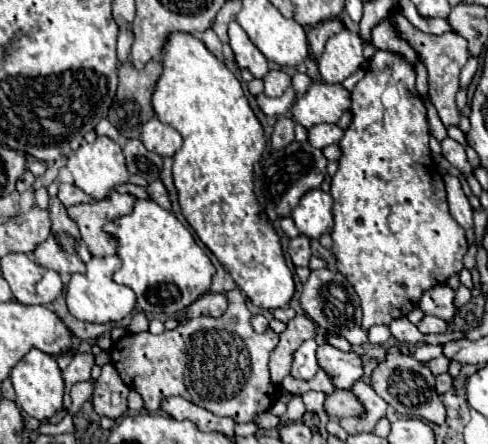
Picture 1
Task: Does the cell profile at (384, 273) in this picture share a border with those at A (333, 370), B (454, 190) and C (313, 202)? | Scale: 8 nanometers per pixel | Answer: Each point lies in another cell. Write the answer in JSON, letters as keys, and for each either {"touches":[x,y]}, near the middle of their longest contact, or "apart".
{"A":"apart","B":{"touches":[450,212]},"C":{"touches":[331,209]}}

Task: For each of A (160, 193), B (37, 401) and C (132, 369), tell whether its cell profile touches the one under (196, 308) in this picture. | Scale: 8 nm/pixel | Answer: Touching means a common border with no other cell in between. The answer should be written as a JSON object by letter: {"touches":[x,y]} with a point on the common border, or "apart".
{"A":"apart","B":"apart","C":{"touches":[212,315]}}

